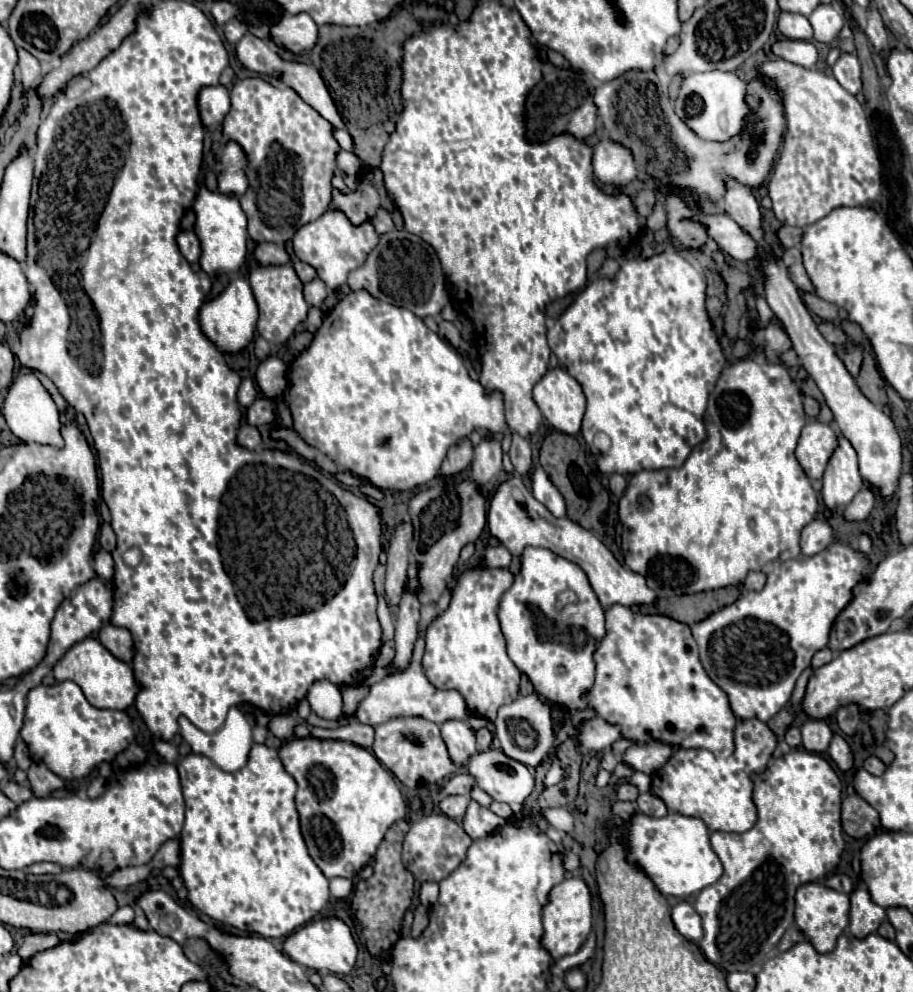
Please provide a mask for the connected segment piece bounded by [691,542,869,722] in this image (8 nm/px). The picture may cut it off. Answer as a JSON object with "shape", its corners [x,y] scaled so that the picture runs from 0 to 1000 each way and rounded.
{"shape":[[[912,546],[908,548],[901,556],[893,558],[893,560],[886,560],[886,563],[873,563],[873,565],[862,565],[862,567],[853,567],[849,565],[847,567],[847,575],[840,579],[840,589],[836,595],[831,597],[816,597],[807,607],[803,607],[801,611],[794,611],[792,615],[788,615],[788,619],[779,619],[779,623],[774,623],[774,627],[763,627],[761,631],[757,631],[757,637],[759,637],[759,643],[766,651],[766,663],[768,663],[768,669],[772,673],[772,677],[777,679],[777,683],[796,700],[798,704],[798,710],[801,710],[801,716],[807,724],[831,724],[836,728],[840,728],[842,724],[847,724],[864,706],[866,706],[866,700],[869,700],[869,694],[871,694],[871,688],[873,683],[877,681],[877,677],[888,669],[888,663],[893,657],[901,655],[906,651],[906,645],[908,645],[908,635],[915,627],[915,623],[919,621],[919,617],[934,605],[934,593],[941,589],[941,587],[950,587],[952,585],[952,563],[930,550],[930,548],[921,548],[921,546]]]}

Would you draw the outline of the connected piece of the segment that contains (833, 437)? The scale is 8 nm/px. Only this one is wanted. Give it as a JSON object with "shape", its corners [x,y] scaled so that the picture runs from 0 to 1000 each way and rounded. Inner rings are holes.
{"shape":[[[886,425],[877,433],[877,442],[871,454],[875,468],[880,470],[886,482],[901,482],[904,470],[912,456],[917,454],[917,435],[899,425]]]}

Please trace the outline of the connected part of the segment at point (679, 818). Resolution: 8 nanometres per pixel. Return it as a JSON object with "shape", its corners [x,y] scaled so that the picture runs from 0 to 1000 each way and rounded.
{"shape":[[[698,819],[691,825],[689,837],[689,869],[696,869],[698,873],[702,871],[728,903],[752,905],[783,891],[792,881],[792,873],[781,859],[777,845],[777,835],[768,825],[739,819],[733,819],[728,825],[713,825]]]}

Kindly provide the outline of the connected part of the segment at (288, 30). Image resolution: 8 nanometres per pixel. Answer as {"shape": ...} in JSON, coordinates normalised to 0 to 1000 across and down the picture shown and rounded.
{"shape":[[[312,14],[306,24],[297,26],[297,38],[303,46],[330,56],[336,46],[345,46],[347,24],[338,14]]]}

